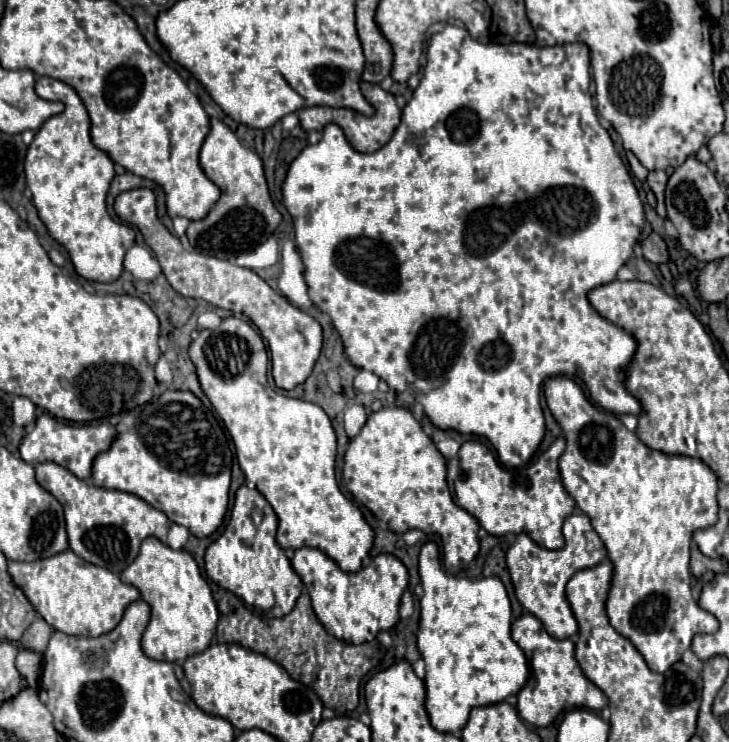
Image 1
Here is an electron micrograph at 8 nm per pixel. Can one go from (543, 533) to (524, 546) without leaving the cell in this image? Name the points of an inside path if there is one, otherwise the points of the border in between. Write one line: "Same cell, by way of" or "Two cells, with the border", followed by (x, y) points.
Two cells, with the border (513, 537), (521, 533), (528, 534), (541, 549), (559, 550), (565, 544), (563, 535), (564, 522), (568, 516), (571, 516), (576, 511)

